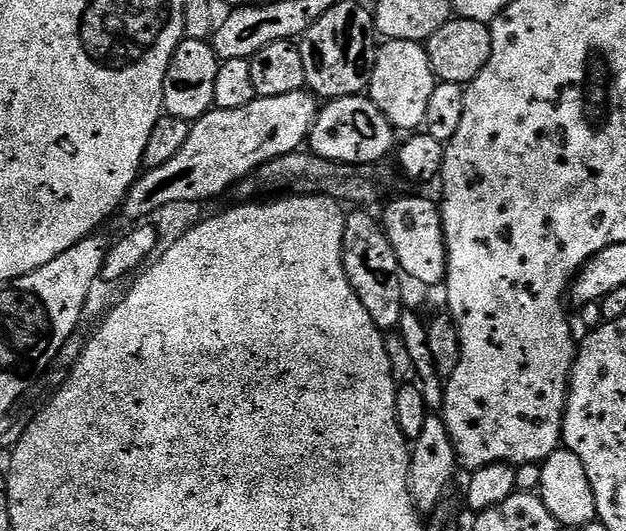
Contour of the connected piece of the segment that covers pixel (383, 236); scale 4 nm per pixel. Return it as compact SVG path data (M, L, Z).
M353 208L345 215L343 268L347 272L347 280L351 284L355 296L359 296L359 304L363 304L363 308L367 308L367 316L371 316L373 323L382 332L393 332L398 329L400 318L407 309L407 303L405 303L405 285L407 282L401 273L401 265L395 256L395 248L391 244L389 235L385 232L384 225L378 219L376 222L369 214L372 213L368 209Z

